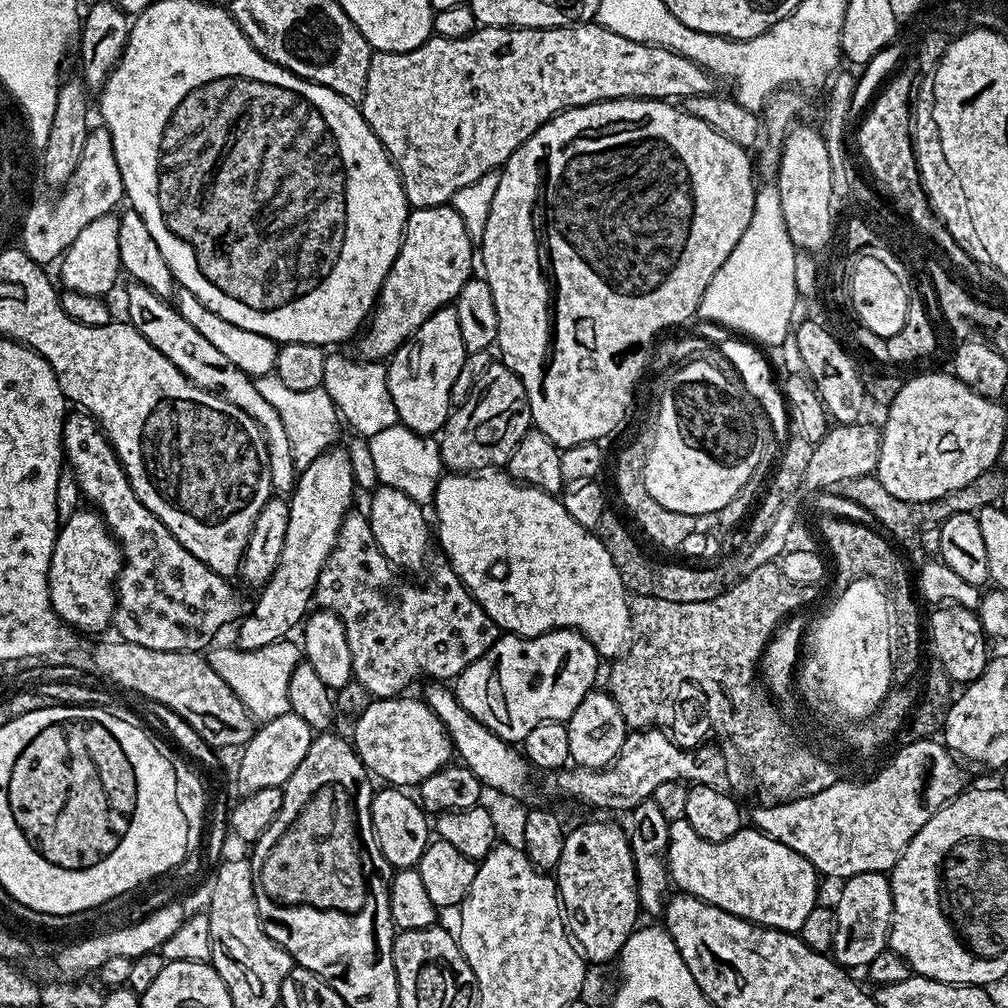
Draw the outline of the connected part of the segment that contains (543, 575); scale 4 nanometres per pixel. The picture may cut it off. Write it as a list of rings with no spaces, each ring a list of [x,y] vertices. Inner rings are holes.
[[[481,470],[475,474],[444,474],[440,477],[440,485],[436,488],[434,501],[434,532],[440,535],[440,544],[448,555],[451,571],[468,587],[468,593],[480,603],[482,610],[490,614],[497,629],[513,636],[541,636],[544,632],[553,632],[555,628],[572,628],[589,640],[596,651],[604,658],[615,658],[627,649],[634,635],[632,627],[632,609],[630,607],[630,593],[625,588],[622,578],[618,574],[618,566],[614,566],[614,558],[606,550],[595,531],[583,528],[566,510],[563,499],[557,498],[553,493],[544,492],[540,488],[530,488],[516,483],[507,471]]]

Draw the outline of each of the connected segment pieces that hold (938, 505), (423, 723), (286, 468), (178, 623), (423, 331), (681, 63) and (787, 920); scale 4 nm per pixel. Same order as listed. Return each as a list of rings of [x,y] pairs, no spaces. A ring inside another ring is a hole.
[[[991,468],[974,478],[973,482],[968,482],[959,490],[951,491],[950,494],[942,498],[927,500],[926,502],[910,503],[908,500],[894,498],[886,486],[875,474],[854,478],[842,484],[844,496],[848,500],[853,500],[860,508],[865,508],[874,519],[877,520],[879,527],[888,533],[895,541],[910,540],[917,537],[924,524],[942,524],[946,518],[958,513],[979,513],[980,510],[991,507],[999,503],[1001,494],[1004,491],[1003,471],[998,468]]]
[[[376,698],[360,716],[355,717],[356,736],[354,735],[354,747],[365,768],[377,781],[388,786],[395,786],[401,790],[407,789],[407,784],[418,786],[430,774],[434,774],[440,768],[447,768],[454,756],[452,739],[448,737],[442,722],[426,706],[423,699],[404,700],[405,698]]]
[[[132,282],[129,285],[127,323],[141,332],[146,342],[166,354],[166,358],[170,358],[170,362],[178,366],[178,370],[191,384],[223,396],[226,402],[238,406],[238,410],[242,410],[257,424],[266,442],[273,489],[280,494],[292,493],[298,479],[294,450],[290,450],[290,438],[286,434],[286,426],[282,426],[282,418],[278,418],[278,410],[274,410],[274,406],[270,406],[266,398],[262,398],[256,380],[238,370],[238,366],[234,366],[234,362],[230,362],[226,354],[221,354],[212,343],[206,342],[206,338],[202,338],[202,334],[198,334],[198,330],[194,330],[194,326],[190,326],[190,322],[186,322],[186,318],[182,318],[182,314],[165,297],[155,296],[141,284]]]
[[[83,410],[73,412],[76,413],[73,416],[71,413],[64,421],[64,460],[74,470],[81,497],[88,499],[89,496],[96,503],[93,504],[95,511],[103,516],[108,531],[115,536],[122,553],[120,577],[116,579],[115,635],[150,650],[203,653],[213,643],[211,640],[219,634],[223,624],[241,619],[245,608],[239,590],[232,585],[231,579],[218,575],[210,570],[210,566],[198,562],[198,558],[194,558],[194,554],[190,554],[190,550],[186,550],[186,546],[182,546],[182,542],[178,542],[174,534],[166,530],[166,526],[162,526],[160,519],[146,510],[146,506],[134,494],[120,459],[108,443],[107,436],[100,431],[99,424]]]
[[[455,307],[440,308],[393,352],[387,361],[390,396],[401,425],[417,436],[431,437],[439,433],[447,422],[452,403],[452,387],[464,365],[462,330],[458,330],[458,314]]]
[[[595,22],[573,24],[566,28],[490,28],[480,26],[471,36],[447,40],[433,35],[425,44],[409,52],[378,52],[373,51],[370,70],[366,74],[366,90],[364,99],[359,101],[358,107],[363,114],[370,130],[380,140],[380,144],[388,151],[388,157],[404,183],[404,193],[412,208],[433,208],[439,204],[448,204],[462,190],[462,186],[470,186],[470,182],[478,182],[482,174],[490,174],[503,169],[504,163],[518,149],[531,138],[543,124],[557,116],[560,112],[567,112],[570,108],[581,108],[583,104],[601,104],[604,100],[667,100],[669,102],[683,102],[698,95],[710,95],[714,92],[714,77],[698,62],[690,62],[682,54],[672,52],[657,44],[643,44],[634,42],[630,38],[622,38],[622,34],[614,34],[614,30],[604,28]]]
[[[671,821],[666,863],[671,883],[679,891],[689,892],[707,904],[764,928],[799,933],[806,914],[818,907],[818,873],[812,864],[802,854],[752,826],[741,827],[740,832],[734,834],[734,838],[726,838],[726,842],[710,842],[698,838],[690,822]]]

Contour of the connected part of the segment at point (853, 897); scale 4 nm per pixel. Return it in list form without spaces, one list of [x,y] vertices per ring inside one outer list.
[[[882,872],[862,873],[845,879],[839,886],[830,955],[841,968],[864,970],[888,948],[888,932],[892,929],[892,881]]]

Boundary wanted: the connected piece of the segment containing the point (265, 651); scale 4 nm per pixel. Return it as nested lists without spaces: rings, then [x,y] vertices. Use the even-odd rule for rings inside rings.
[[[285,638],[261,648],[239,646],[215,648],[213,647],[207,653],[208,664],[223,678],[226,686],[230,686],[234,694],[238,694],[238,698],[253,718],[260,722],[267,722],[290,710],[288,707],[290,676],[302,662],[302,648],[297,641],[295,644],[292,638]]]

